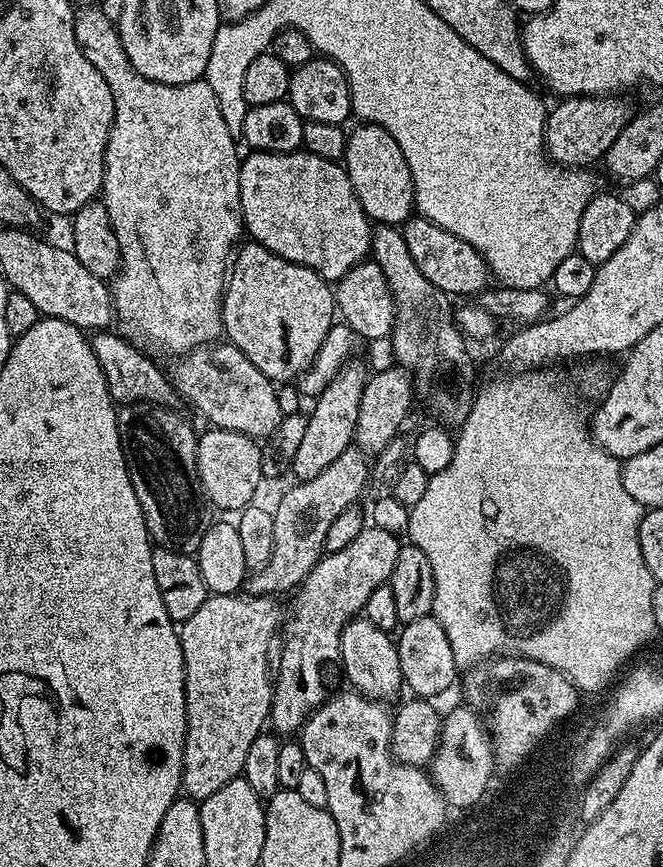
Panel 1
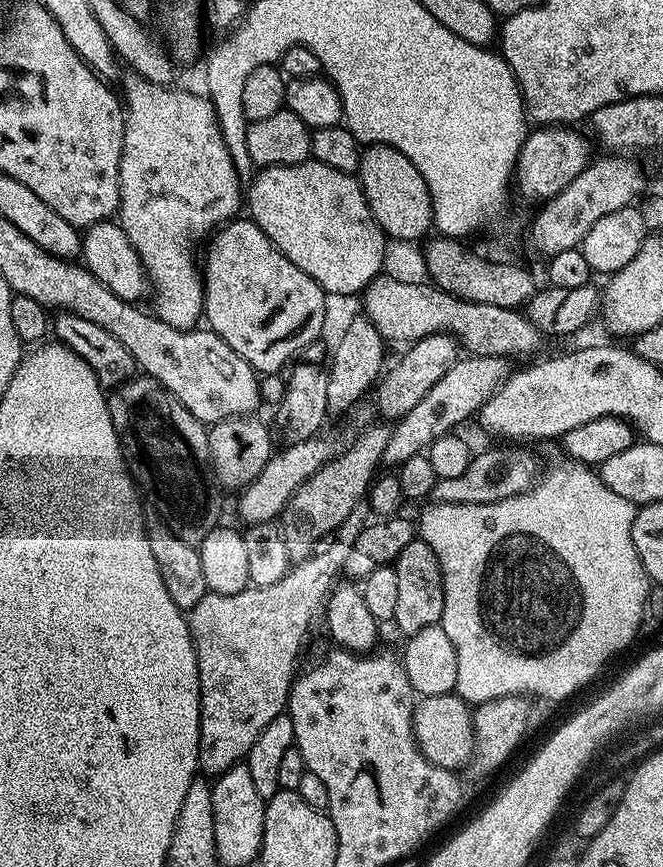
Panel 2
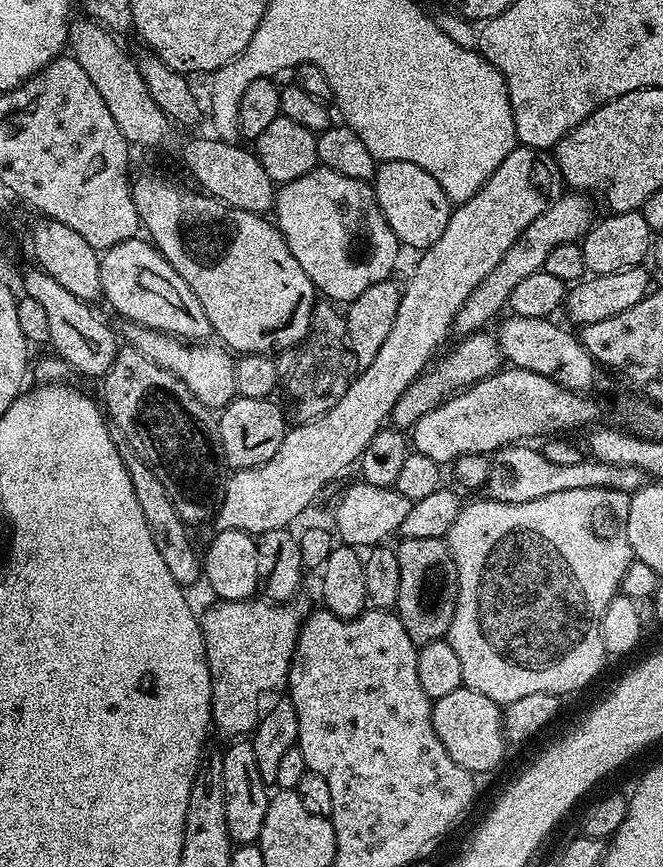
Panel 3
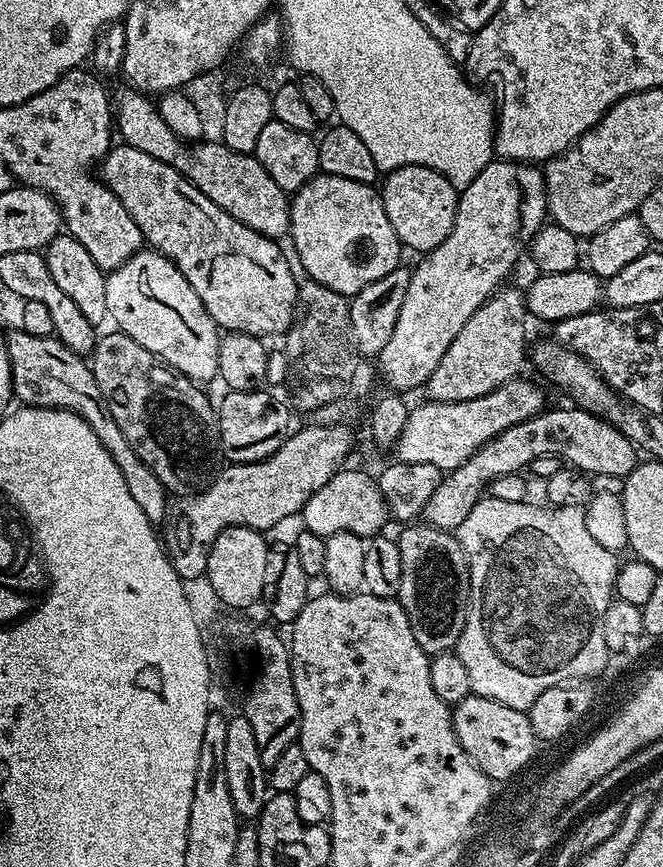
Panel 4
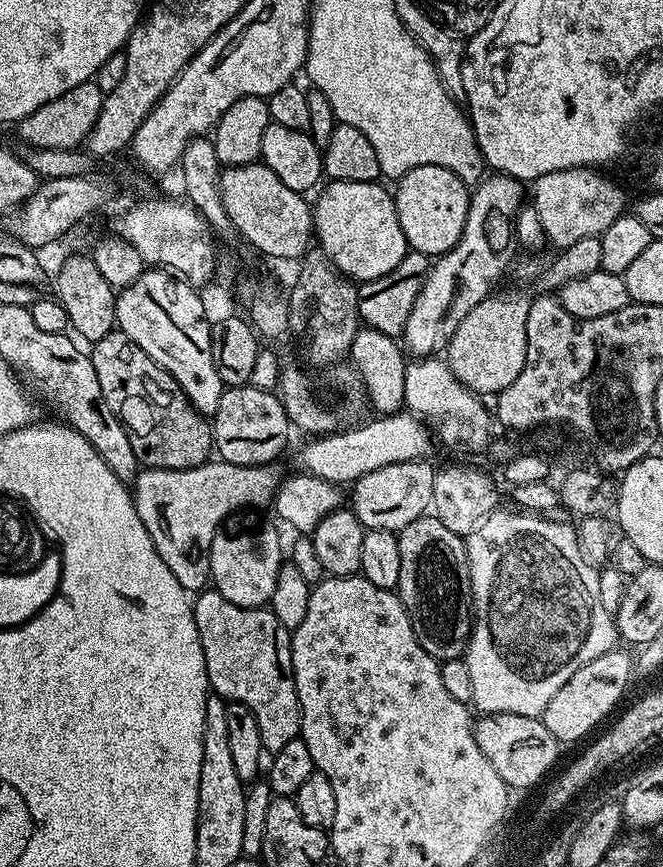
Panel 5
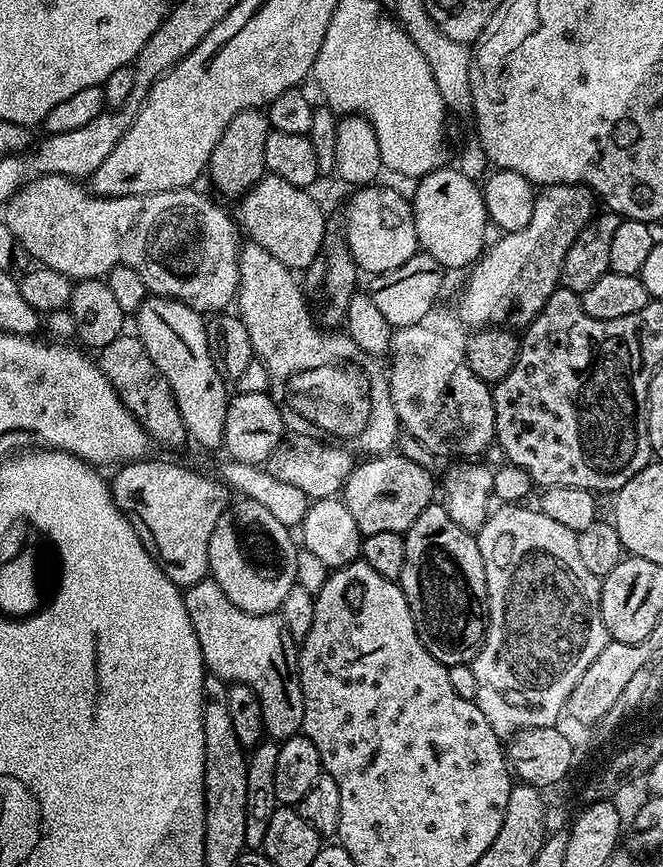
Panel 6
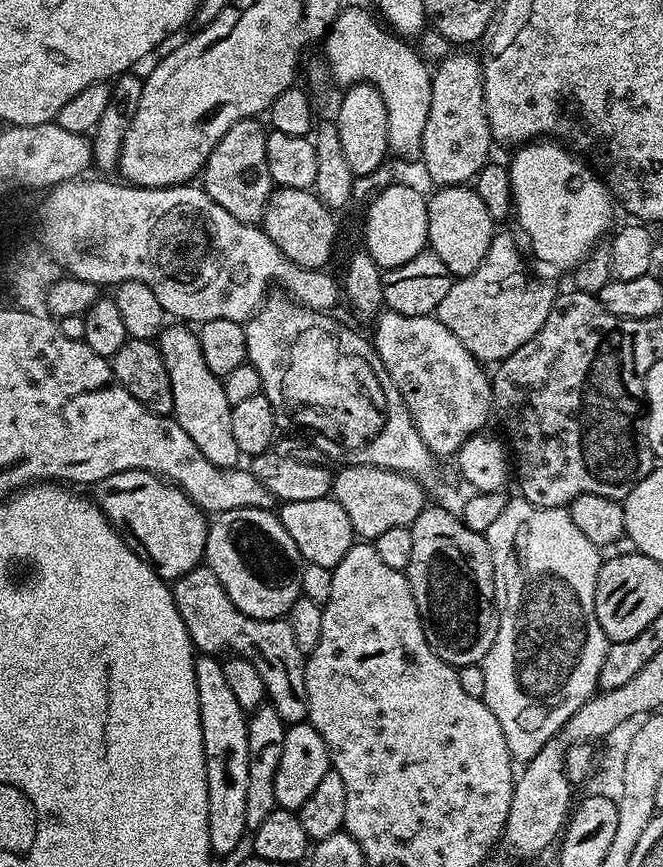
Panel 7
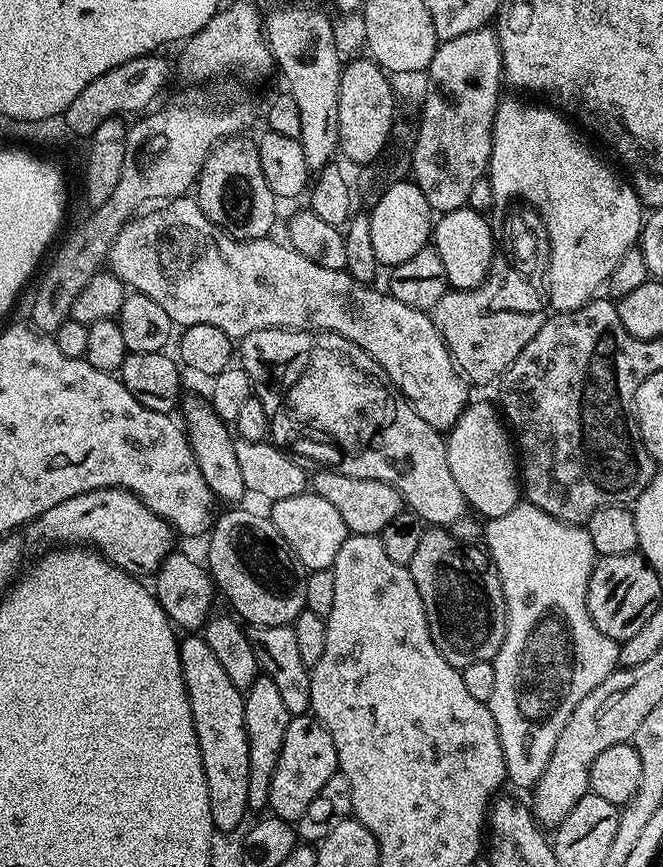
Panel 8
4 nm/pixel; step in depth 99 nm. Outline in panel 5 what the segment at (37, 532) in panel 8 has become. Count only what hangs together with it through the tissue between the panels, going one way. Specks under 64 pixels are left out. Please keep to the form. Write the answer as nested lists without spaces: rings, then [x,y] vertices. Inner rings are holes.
[[[212,458],[207,464],[186,470],[144,468],[136,475],[130,491],[138,518],[142,518],[142,526],[146,526],[162,562],[170,566],[170,574],[182,582],[189,594],[196,594],[206,584],[206,553],[216,529],[241,510],[264,510],[260,508],[267,504],[269,507],[281,483],[282,475],[272,464],[238,466]]]

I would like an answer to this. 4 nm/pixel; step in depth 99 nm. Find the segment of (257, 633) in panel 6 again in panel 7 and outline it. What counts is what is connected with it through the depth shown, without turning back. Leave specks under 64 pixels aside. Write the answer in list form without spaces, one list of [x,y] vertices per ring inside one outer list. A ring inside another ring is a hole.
[[[201,566],[190,570],[184,576],[179,576],[171,585],[172,597],[176,608],[182,614],[182,622],[192,639],[192,647],[200,654],[231,654],[246,658],[262,674],[262,682],[266,686],[268,695],[267,703],[278,710],[278,718],[284,720],[285,725],[302,724],[308,718],[308,699],[306,698],[306,678],[304,677],[304,662],[306,657],[298,650],[294,642],[294,634],[290,631],[287,619],[259,620],[250,618],[230,602],[226,590],[218,582],[218,578],[207,566]]]

